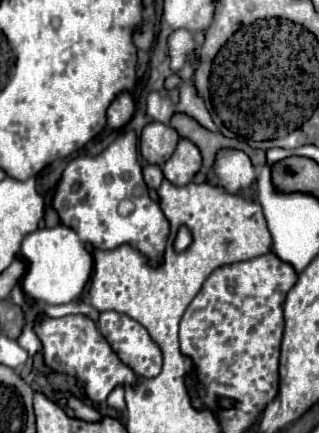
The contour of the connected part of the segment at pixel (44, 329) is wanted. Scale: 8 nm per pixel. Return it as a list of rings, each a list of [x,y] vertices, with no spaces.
[[[77,314],[77,316],[53,318],[53,320],[41,318],[41,322],[37,324],[37,336],[43,342],[45,364],[57,372],[77,378],[85,386],[89,400],[95,404],[103,404],[107,394],[117,384],[135,384],[137,380],[135,372],[125,364],[121,364],[121,360],[117,360],[117,354],[103,340],[97,322],[93,322],[87,316]]]

